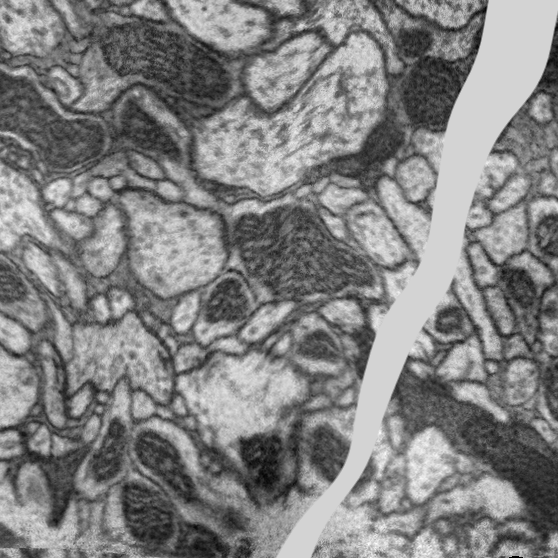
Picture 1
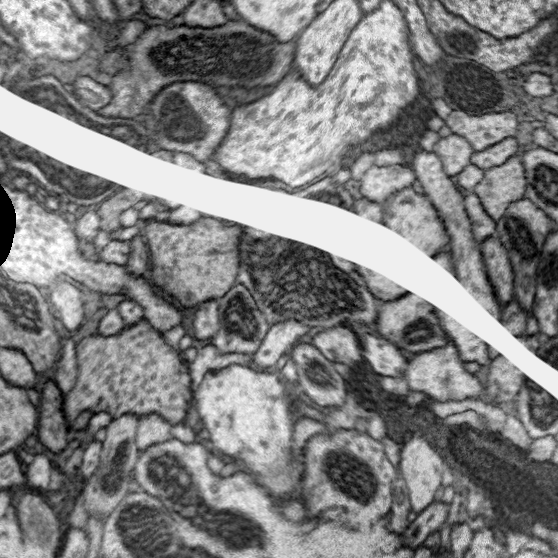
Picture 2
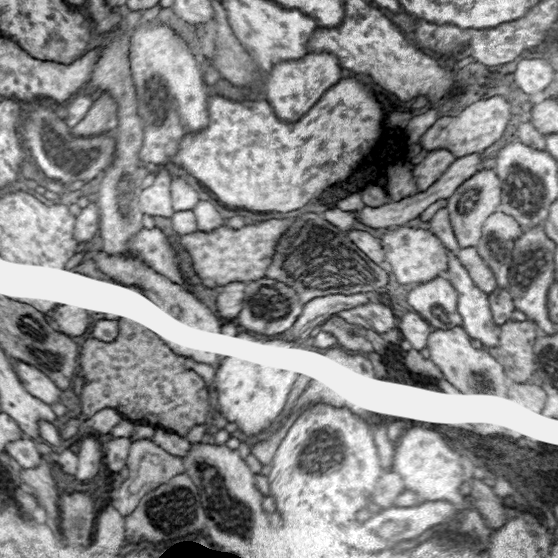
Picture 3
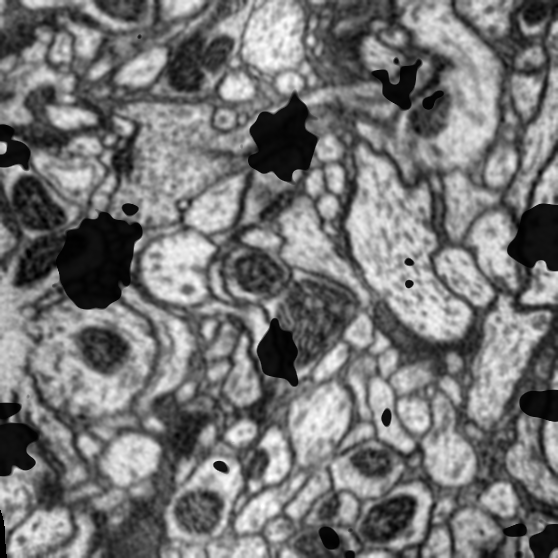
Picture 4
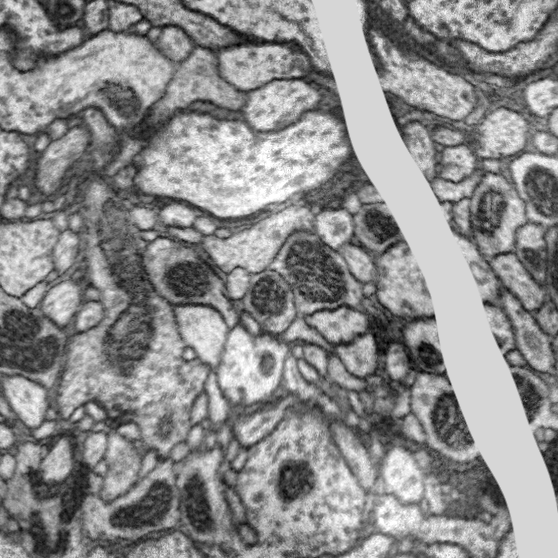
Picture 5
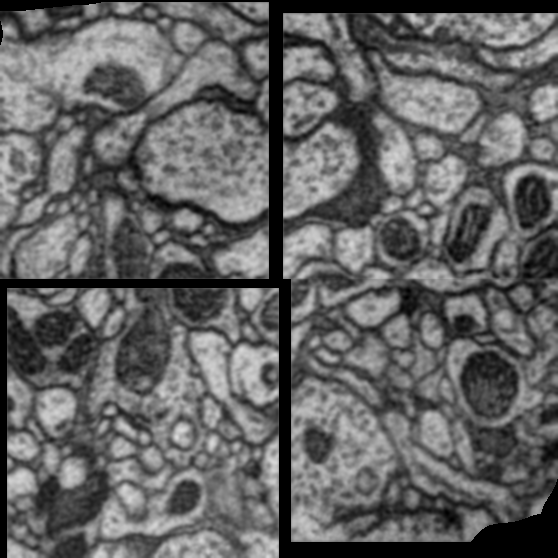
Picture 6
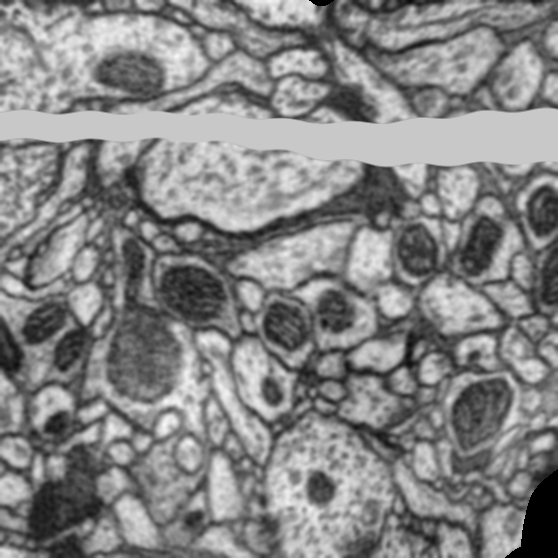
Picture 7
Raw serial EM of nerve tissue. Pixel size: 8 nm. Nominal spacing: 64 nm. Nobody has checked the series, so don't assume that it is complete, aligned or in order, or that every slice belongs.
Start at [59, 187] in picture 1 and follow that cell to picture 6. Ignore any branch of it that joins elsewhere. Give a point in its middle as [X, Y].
[83, 253]

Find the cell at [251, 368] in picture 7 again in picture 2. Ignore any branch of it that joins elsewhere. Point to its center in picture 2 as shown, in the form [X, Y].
[246, 412]

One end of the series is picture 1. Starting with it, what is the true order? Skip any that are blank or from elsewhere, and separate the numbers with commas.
1, 2, 3, 4, 5, 6, 7

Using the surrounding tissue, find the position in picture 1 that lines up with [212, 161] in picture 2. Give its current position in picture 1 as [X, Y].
[179, 167]

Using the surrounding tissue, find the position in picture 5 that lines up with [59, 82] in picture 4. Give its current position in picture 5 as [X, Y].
[25, 460]

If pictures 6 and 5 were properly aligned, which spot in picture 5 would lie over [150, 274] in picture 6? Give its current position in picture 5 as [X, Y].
[150, 269]

